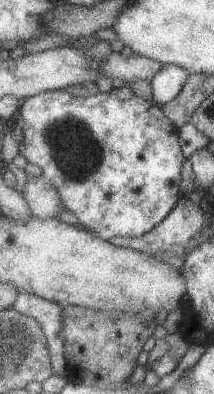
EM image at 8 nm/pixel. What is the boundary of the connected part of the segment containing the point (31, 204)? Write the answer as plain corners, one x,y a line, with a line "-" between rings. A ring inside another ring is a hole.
42,175
26,177
21,193
32,217
57,218
61,209
60,198

